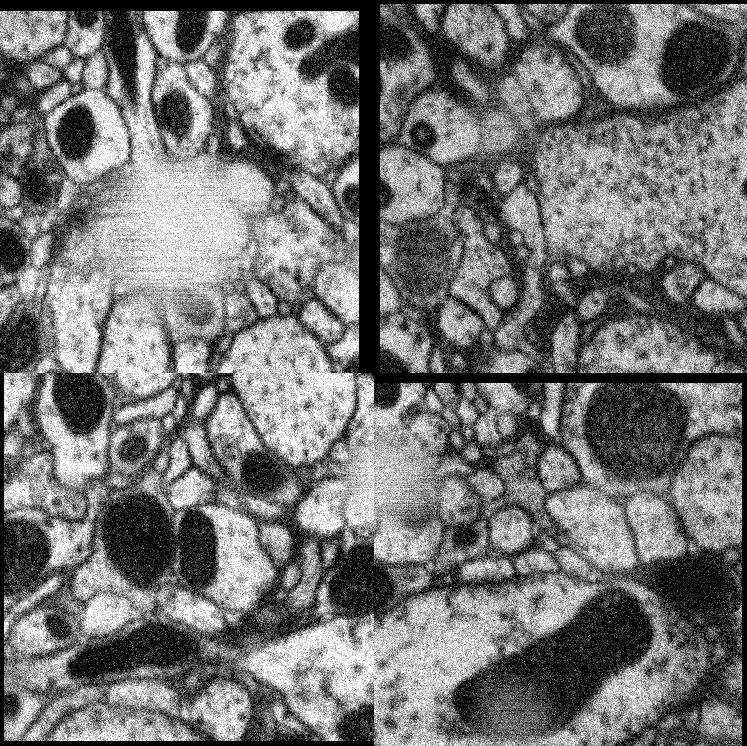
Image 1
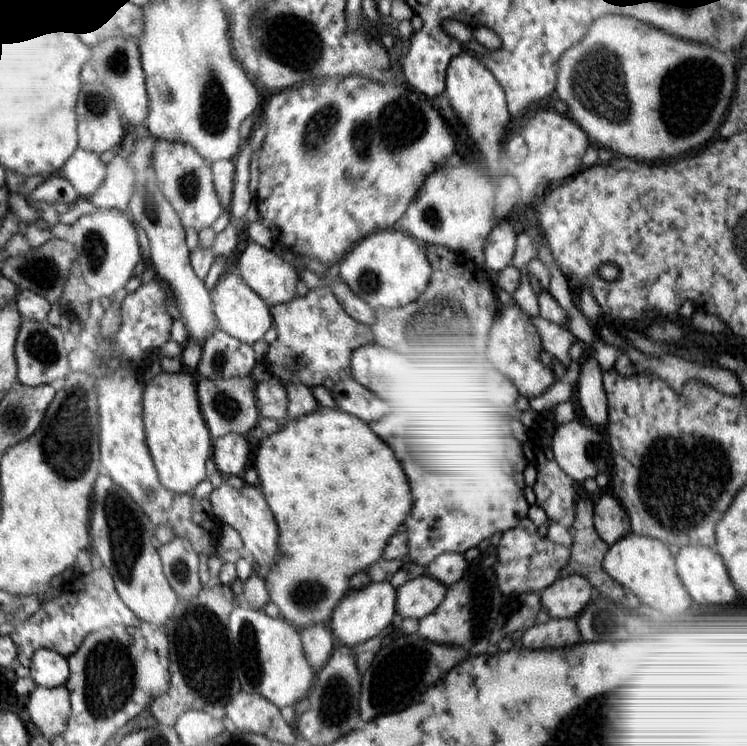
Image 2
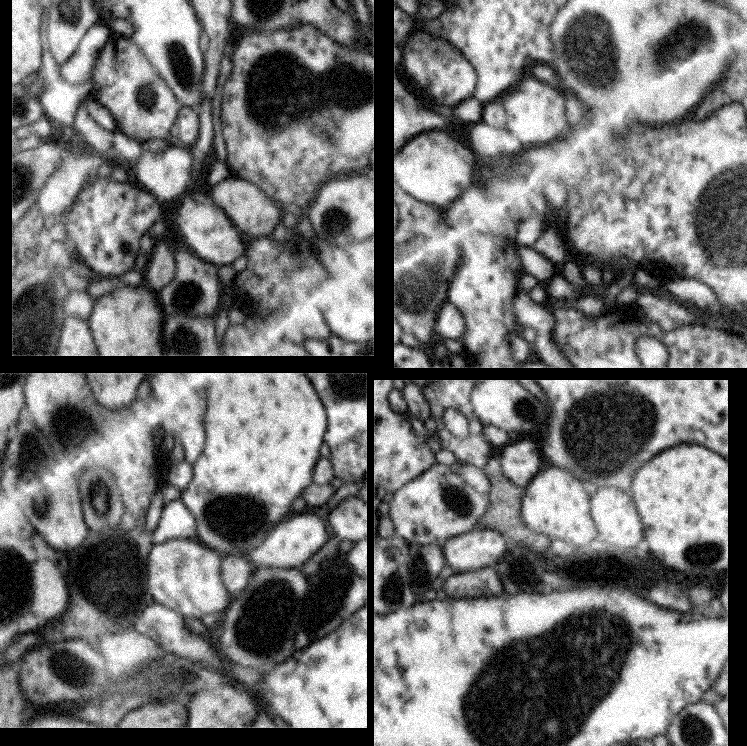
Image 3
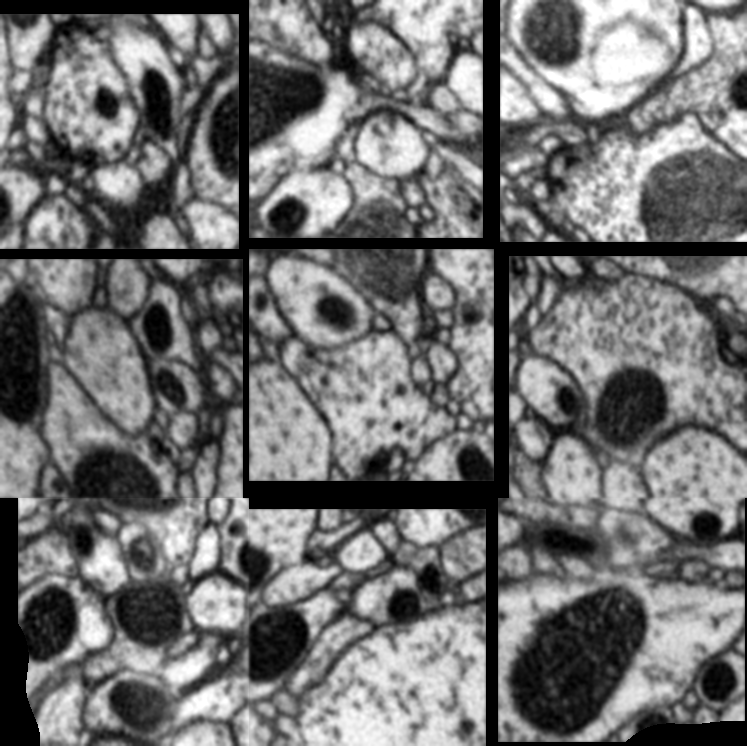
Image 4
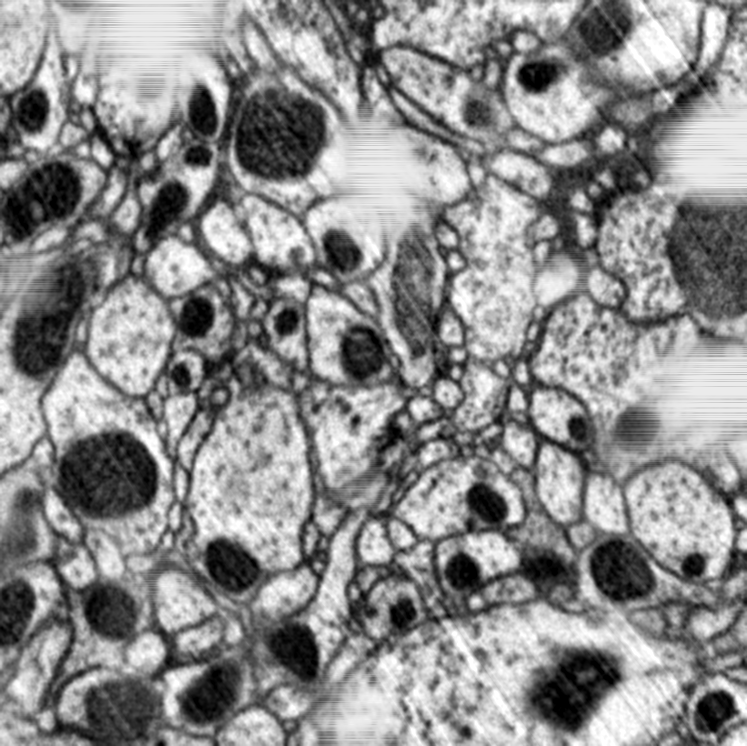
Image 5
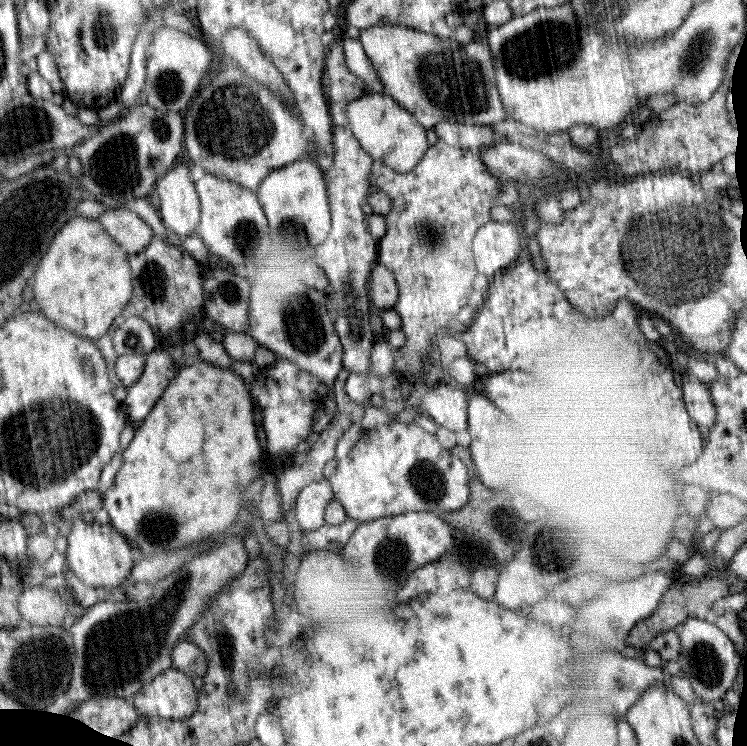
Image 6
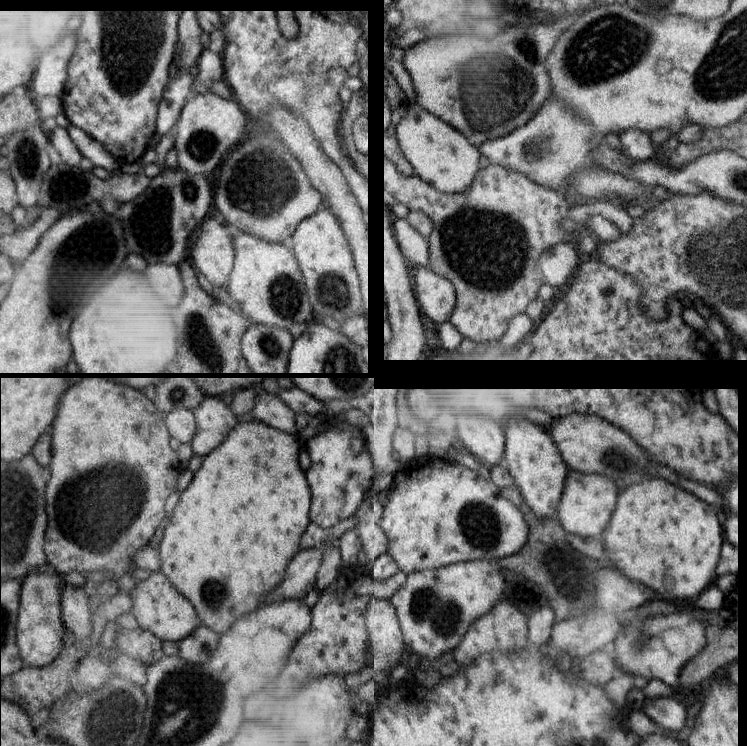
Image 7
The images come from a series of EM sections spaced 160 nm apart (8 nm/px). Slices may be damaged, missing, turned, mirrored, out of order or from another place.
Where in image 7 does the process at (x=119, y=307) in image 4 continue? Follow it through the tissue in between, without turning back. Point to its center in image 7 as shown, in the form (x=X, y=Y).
(x=166, y=280)

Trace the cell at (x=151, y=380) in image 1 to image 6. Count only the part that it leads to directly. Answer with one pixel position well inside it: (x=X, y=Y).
(x=85, y=281)

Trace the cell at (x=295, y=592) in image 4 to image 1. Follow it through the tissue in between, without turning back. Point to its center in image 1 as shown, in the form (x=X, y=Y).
(x=320, y=516)

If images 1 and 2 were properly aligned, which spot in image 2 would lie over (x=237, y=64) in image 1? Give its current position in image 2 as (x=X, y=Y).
(x=259, y=146)

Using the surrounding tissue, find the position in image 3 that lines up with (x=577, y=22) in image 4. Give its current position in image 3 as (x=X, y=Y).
(x=628, y=39)

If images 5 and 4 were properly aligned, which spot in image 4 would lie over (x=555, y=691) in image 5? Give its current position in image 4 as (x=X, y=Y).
(x=565, y=668)

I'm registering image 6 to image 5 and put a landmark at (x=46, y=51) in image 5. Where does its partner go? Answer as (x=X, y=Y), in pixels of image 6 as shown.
(x=1, y=0)

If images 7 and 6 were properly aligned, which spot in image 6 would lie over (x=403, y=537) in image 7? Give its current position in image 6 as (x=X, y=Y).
(x=354, y=490)

